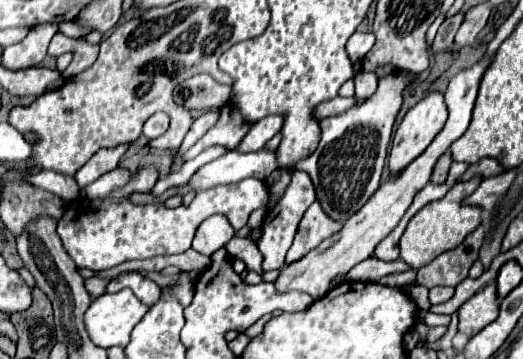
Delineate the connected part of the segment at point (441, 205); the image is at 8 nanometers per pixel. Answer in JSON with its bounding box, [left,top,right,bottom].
[401,175,483,269]

